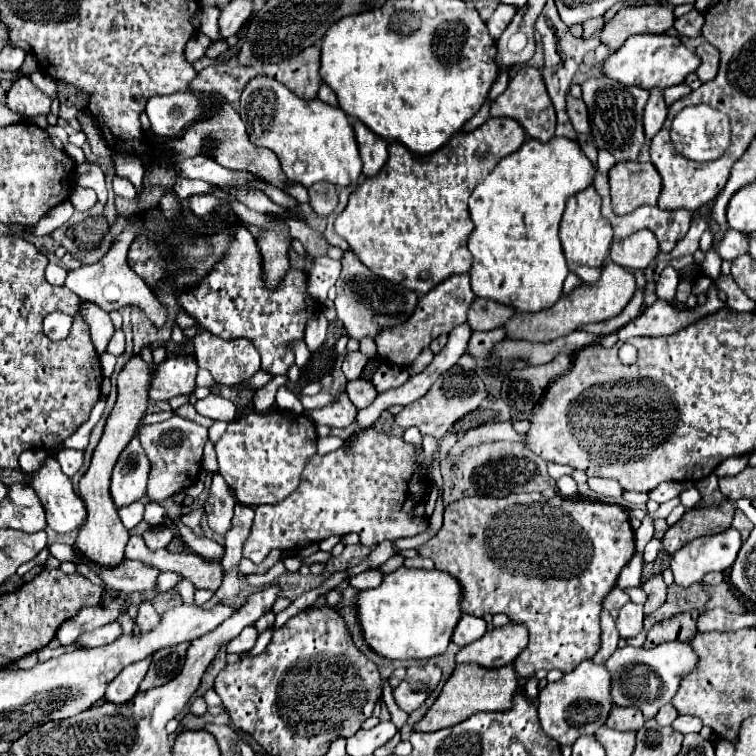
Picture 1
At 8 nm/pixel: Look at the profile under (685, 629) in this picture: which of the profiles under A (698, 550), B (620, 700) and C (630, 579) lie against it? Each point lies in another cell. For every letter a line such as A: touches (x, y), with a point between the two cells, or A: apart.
A: apart
B: touches (669, 641)
C: apart

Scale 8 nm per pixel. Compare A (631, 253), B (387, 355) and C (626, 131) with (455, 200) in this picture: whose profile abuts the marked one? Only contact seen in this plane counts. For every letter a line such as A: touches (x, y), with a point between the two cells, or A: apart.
A: apart
B: touches (441, 282)
C: apart

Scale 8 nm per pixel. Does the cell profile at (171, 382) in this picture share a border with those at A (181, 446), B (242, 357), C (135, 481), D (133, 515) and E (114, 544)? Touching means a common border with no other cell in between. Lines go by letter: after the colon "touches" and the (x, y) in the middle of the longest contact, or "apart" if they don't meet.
A: apart
B: touches (196, 361)
C: apart
D: apart
E: touches (151, 382)

